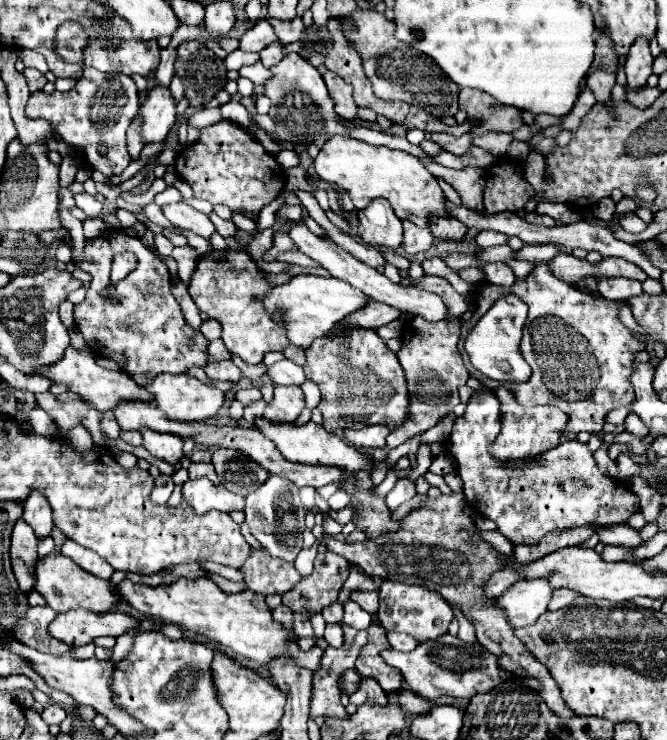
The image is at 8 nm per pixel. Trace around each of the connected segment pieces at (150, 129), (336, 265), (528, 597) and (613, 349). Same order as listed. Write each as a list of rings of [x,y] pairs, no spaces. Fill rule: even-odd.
[[[152,87],[148,91],[146,103],[140,107],[140,113],[144,119],[144,143],[162,141],[174,125],[176,99],[172,97],[168,87]]]
[[[292,221],[288,223],[288,235],[292,237],[292,241],[298,245],[298,249],[308,255],[310,259],[318,261],[324,269],[328,269],[332,273],[332,277],[348,281],[352,287],[364,291],[368,297],[372,297],[374,301],[382,301],[394,309],[400,309],[402,313],[412,313],[412,315],[420,315],[428,321],[440,321],[446,315],[446,305],[442,303],[442,299],[434,293],[422,291],[422,289],[414,289],[414,287],[402,287],[400,283],[392,283],[388,277],[384,277],[382,273],[378,273],[376,269],[368,267],[366,263],[358,261],[356,257],[348,255],[344,249],[340,249],[336,243],[332,243],[330,239],[322,239],[316,237],[314,233],[308,231],[308,227],[302,221]]]
[[[544,577],[522,579],[502,593],[500,605],[504,605],[508,613],[508,621],[516,629],[516,627],[532,625],[542,613],[546,613],[552,593],[554,589]]]
[[[548,261],[536,263],[534,271],[526,279],[516,279],[516,283],[510,287],[484,281],[476,285],[476,291],[472,293],[472,319],[462,325],[458,341],[464,365],[470,363],[464,349],[468,331],[480,321],[492,303],[506,293],[518,295],[530,307],[524,325],[522,355],[532,367],[532,375],[526,383],[508,385],[510,391],[516,393],[518,401],[524,405],[554,405],[562,409],[570,417],[564,433],[598,433],[608,411],[626,407],[634,399],[634,387],[630,381],[632,363],[636,361],[636,353],[644,349],[644,343],[632,335],[632,331],[618,317],[620,307],[628,305],[628,301],[610,301],[602,295],[594,295],[578,289],[576,285],[564,283],[550,271]]]

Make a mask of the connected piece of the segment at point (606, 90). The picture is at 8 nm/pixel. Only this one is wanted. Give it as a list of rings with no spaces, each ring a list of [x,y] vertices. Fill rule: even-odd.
[[[596,71],[596,73],[590,73],[590,75],[588,75],[586,87],[594,93],[596,101],[606,103],[606,101],[610,101],[610,89],[612,89],[612,85],[614,85],[614,79],[616,79],[614,73]]]

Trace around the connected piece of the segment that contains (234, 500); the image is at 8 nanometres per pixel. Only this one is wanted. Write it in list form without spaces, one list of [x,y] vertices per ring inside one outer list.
[[[208,477],[186,481],[182,485],[182,497],[198,515],[210,509],[224,513],[244,509],[244,497],[228,491],[224,485],[214,485]]]

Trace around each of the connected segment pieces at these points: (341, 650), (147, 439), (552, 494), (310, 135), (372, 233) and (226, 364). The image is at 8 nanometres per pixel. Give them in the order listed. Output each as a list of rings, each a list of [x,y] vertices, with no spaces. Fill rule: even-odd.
[[[342,625],[344,629],[344,645],[334,649],[334,647],[326,647],[324,655],[322,655],[322,663],[320,669],[314,673],[314,681],[312,681],[312,705],[310,705],[310,717],[340,717],[346,719],[348,713],[344,709],[344,705],[340,703],[340,689],[338,689],[338,677],[346,671],[346,669],[354,669],[354,663],[358,659],[360,649],[368,643],[368,631],[358,631],[352,629],[348,625]]]
[[[142,429],[140,431],[144,437],[144,447],[148,449],[150,455],[164,459],[168,463],[178,463],[182,459],[182,437],[172,435],[172,433],[158,433],[152,429]]]
[[[484,387],[470,397],[466,413],[456,417],[448,449],[458,463],[458,475],[464,481],[464,497],[468,505],[492,519],[498,531],[514,545],[534,545],[550,531],[562,531],[586,523],[626,523],[628,517],[640,509],[638,499],[622,483],[600,473],[588,443],[578,439],[564,441],[558,447],[544,451],[526,467],[506,467],[504,461],[498,461],[488,451],[500,425],[500,401],[492,389]]]
[[[288,53],[280,63],[276,63],[272,67],[272,77],[264,83],[266,87],[266,95],[272,101],[270,107],[270,117],[276,123],[276,133],[280,139],[284,141],[292,141],[292,143],[314,143],[314,145],[322,145],[324,141],[328,141],[328,137],[332,135],[348,135],[360,141],[368,141],[374,145],[386,145],[392,149],[402,149],[418,159],[430,159],[434,161],[434,157],[426,155],[422,151],[420,145],[412,145],[408,143],[406,137],[396,137],[396,135],[388,135],[384,131],[374,131],[374,129],[344,129],[338,121],[336,121],[336,113],[334,113],[334,101],[328,95],[326,83],[322,79],[322,75],[318,73],[316,67],[312,67],[308,61],[304,61],[298,53]]]
[[[372,199],[358,211],[358,233],[364,243],[396,249],[402,243],[402,221],[384,199]]]
[[[230,359],[206,365],[206,375],[210,379],[222,379],[222,381],[232,381],[232,383],[238,383],[242,379],[242,371]]]

